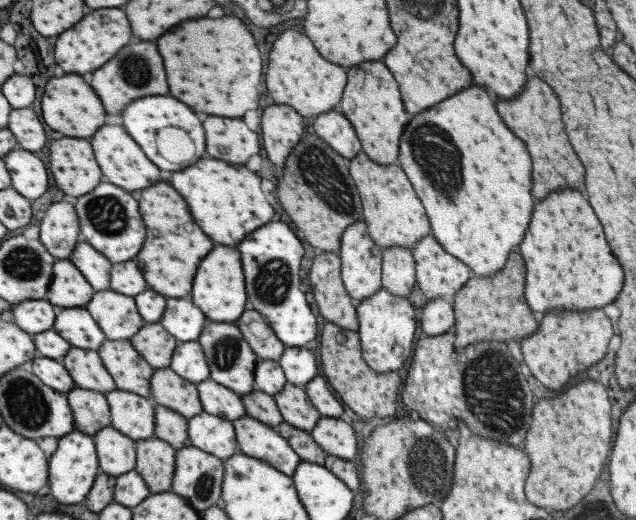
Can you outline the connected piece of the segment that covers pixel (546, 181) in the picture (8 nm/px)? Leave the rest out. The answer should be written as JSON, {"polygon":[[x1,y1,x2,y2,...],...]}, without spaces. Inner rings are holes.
{"polygon":[[528,78,524,88,512,99,497,98,495,104,502,122,526,144,526,150,532,160,532,196,544,198,550,190,564,188,564,182,568,188,578,188,582,184,584,170,580,160,572,152,568,140,566,140,566,156,562,154,564,124,560,122,560,110,554,92,538,78]]}

